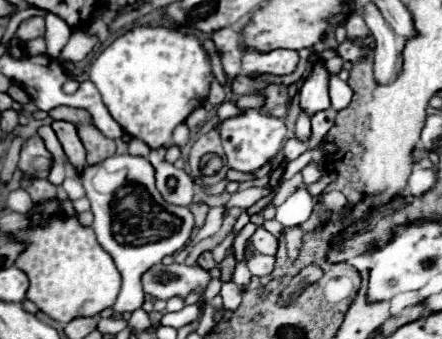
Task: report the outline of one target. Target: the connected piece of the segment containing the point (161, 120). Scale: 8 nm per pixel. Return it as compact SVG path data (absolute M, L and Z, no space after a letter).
M135 27L117 37L91 65L89 79L99 89L113 119L151 149L171 143L173 129L207 99L213 79L201 41L167 27Z

